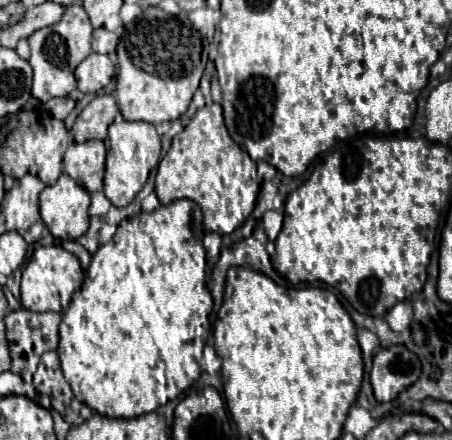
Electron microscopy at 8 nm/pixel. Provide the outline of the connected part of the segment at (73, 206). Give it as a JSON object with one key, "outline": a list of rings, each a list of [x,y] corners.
{"outline":[[[67,174],[41,192],[39,206],[43,222],[59,240],[77,240],[89,228],[89,192]]]}

